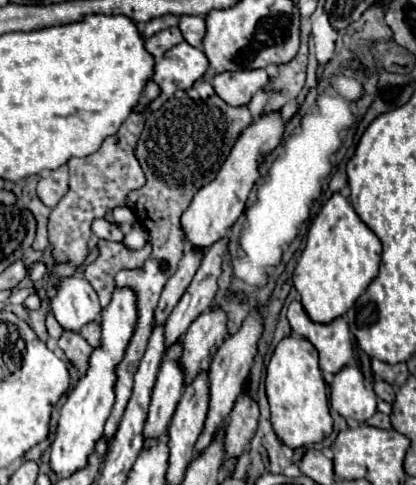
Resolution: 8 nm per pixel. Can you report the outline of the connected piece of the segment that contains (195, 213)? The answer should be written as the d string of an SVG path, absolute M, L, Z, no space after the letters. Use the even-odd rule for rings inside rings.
M280 113L262 115L258 121L254 121L240 133L236 145L232 147L232 151L226 157L224 165L220 167L218 175L194 195L192 203L182 213L180 223L182 223L184 239L192 247L196 247L196 251L206 253L216 241L226 237L230 227L236 223L236 219L244 211L246 199L248 199L254 183L260 177L260 165L262 165L264 157L268 157L278 147L278 143L282 141L282 133L284 133L284 121L280 119Z

